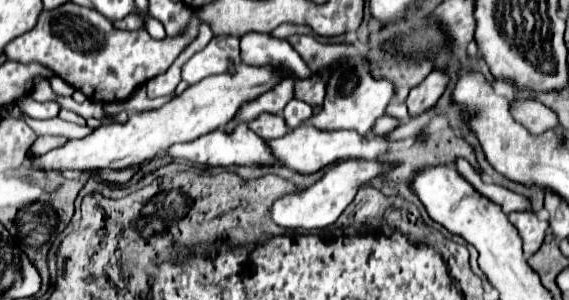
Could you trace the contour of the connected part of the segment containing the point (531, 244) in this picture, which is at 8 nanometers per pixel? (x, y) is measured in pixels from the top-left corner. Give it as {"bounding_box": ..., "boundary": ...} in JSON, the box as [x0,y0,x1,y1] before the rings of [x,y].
{"bounding_box":[508,210,548,258],"boundary":[[[532,210],[510,212],[508,214],[508,220],[520,232],[520,238],[524,240],[524,256],[530,258],[542,246],[542,240],[544,240],[548,222],[542,220],[542,218],[538,218]]]}

